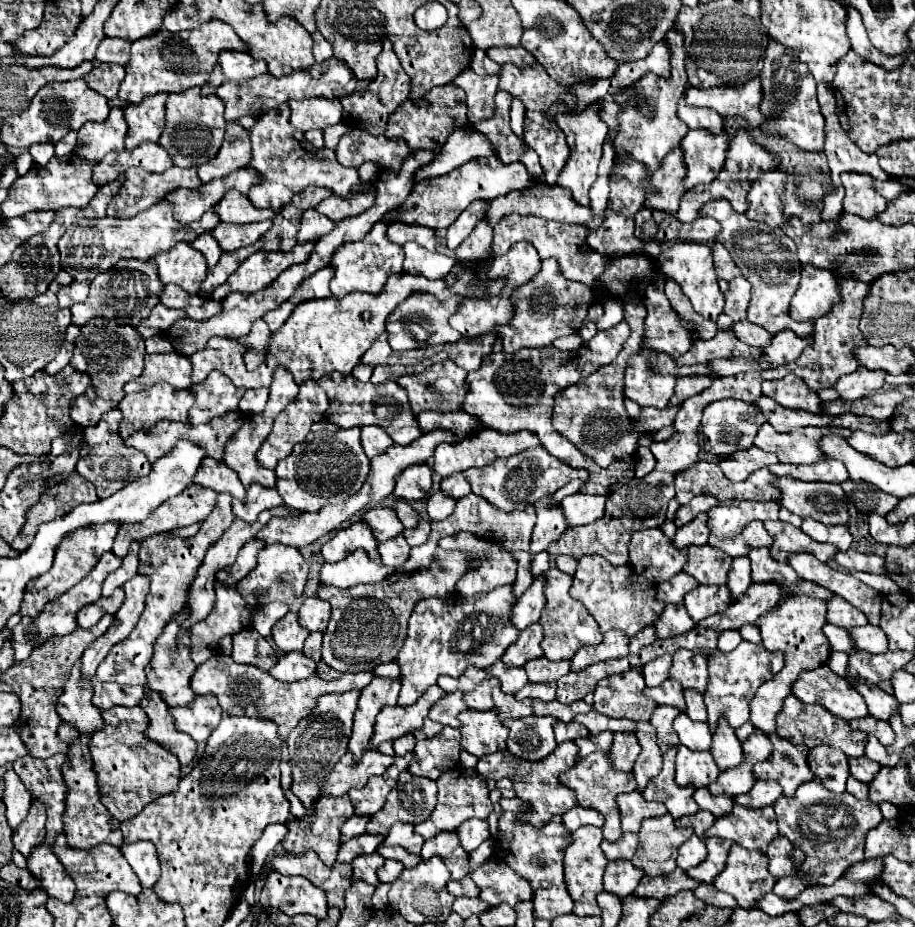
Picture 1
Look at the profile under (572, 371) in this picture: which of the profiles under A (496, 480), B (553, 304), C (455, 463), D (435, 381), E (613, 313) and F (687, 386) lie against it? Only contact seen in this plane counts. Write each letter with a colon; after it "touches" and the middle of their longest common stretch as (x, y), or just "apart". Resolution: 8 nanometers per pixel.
A: touches (562, 460)
B: touches (526, 347)
C: touches (514, 431)
D: touches (467, 391)
E: touches (611, 327)
F: apart

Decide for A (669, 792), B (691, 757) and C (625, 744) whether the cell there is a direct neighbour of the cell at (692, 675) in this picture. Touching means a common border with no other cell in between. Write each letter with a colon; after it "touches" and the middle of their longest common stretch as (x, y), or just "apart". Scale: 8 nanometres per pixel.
A: apart
B: apart
C: apart

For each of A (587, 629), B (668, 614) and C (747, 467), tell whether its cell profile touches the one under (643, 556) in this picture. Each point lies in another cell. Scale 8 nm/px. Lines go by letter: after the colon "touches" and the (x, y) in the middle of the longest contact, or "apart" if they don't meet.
A: apart
B: apart
C: apart

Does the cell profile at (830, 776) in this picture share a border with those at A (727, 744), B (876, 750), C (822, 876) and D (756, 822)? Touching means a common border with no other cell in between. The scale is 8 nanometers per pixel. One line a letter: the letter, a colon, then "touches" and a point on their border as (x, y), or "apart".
A: apart
B: apart
C: touches (827, 787)
D: apart

